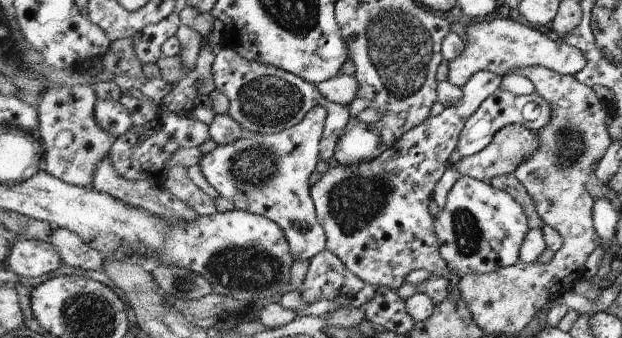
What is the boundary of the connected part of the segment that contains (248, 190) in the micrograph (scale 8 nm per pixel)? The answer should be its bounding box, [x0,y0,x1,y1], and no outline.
[199,106,327,261]

